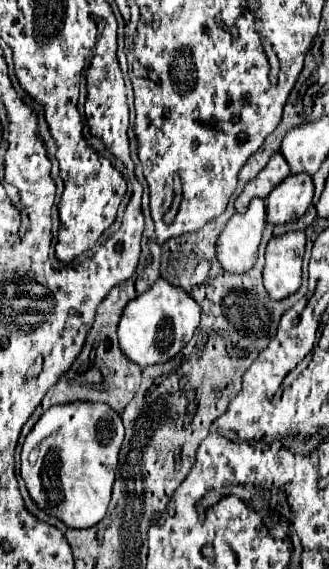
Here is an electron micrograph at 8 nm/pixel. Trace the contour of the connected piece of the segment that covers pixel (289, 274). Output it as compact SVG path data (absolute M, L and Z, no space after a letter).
M304 231L284 233L268 243L264 287L272 299L284 299L298 291L304 243Z

